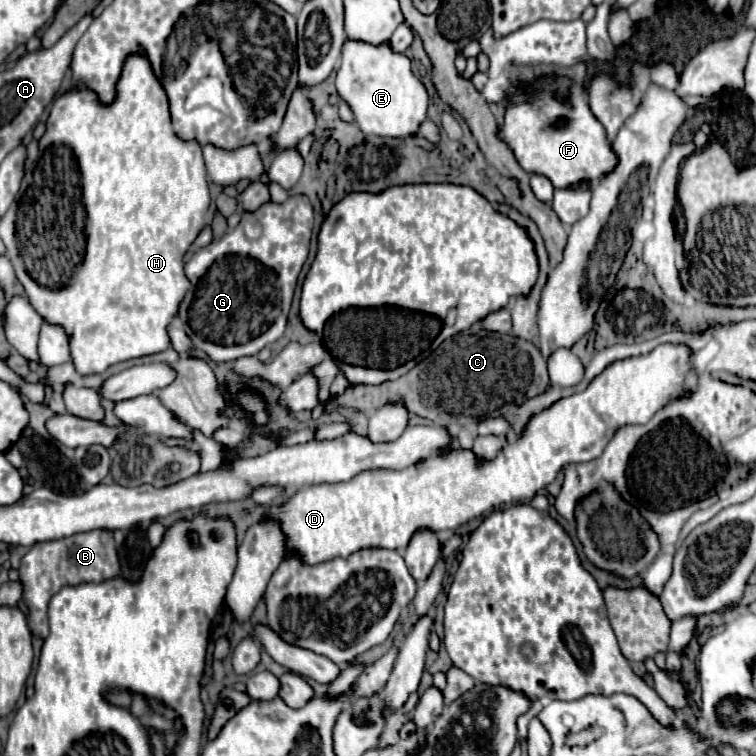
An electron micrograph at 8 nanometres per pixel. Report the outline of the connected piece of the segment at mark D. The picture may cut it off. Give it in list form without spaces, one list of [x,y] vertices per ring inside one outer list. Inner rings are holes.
[[[665,343],[647,355],[613,363],[605,373],[597,375],[583,393],[561,399],[535,415],[527,431],[515,443],[505,445],[501,453],[485,465],[477,465],[471,451],[457,449],[449,455],[429,457],[401,471],[361,471],[345,483],[303,487],[271,503],[261,513],[261,519],[275,521],[285,537],[285,553],[293,553],[307,565],[349,557],[367,547],[403,551],[419,529],[433,533],[445,529],[453,531],[499,505],[533,499],[539,489],[555,479],[563,465],[599,457],[601,449],[605,449],[619,427],[645,423],[669,397],[687,393],[687,363],[679,359],[685,355],[685,347]],[[673,349],[679,349],[681,355],[673,357]]]

